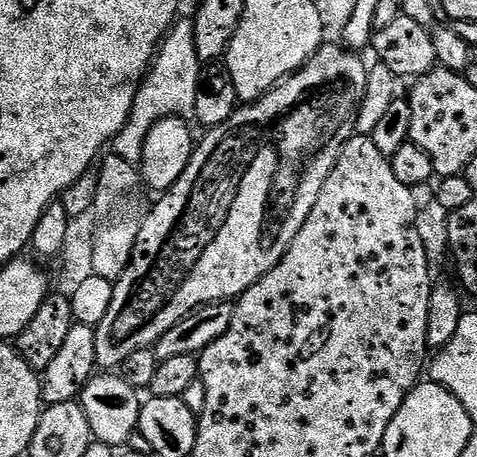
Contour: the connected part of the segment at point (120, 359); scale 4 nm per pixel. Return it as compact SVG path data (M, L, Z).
M325 44L304 67L289 74L283 82L278 83L272 90L267 90L261 98L255 102L241 105L233 112L221 126L213 126L207 131L204 139L195 143L192 151L190 164L186 164L186 172L168 190L159 195L160 203L145 216L144 222L139 223L140 231L134 244L132 259L122 272L120 278L115 279L113 288L113 300L106 313L99 315L100 326L95 327L96 331L96 364L101 371L115 371L126 360L126 356L138 350L146 350L155 347L159 338L164 336L178 320L182 320L188 314L192 314L199 306L205 306L211 302L228 302L235 300L248 291L270 268L274 268L282 260L282 256L290 248L294 236L306 222L306 216L310 216L310 208L318 201L318 192L322 192L322 184L326 184L326 176L334 168L334 164L340 155L340 149L348 142L348 139L356 134L356 121L360 115L360 105L366 96L366 84L368 83L369 67L359 53L349 50L343 44L331 46Z

